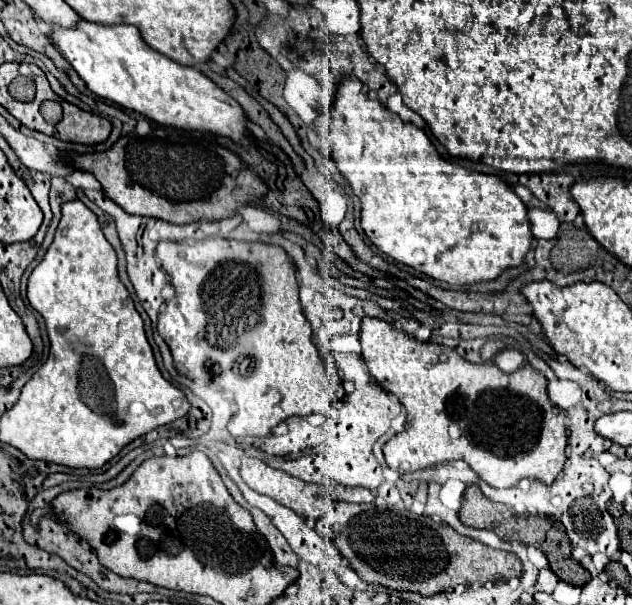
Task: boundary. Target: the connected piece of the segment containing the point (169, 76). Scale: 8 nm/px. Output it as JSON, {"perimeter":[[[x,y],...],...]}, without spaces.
{"perimeter":[[[79,21],[73,29],[63,29],[53,25],[53,39],[61,55],[71,63],[71,67],[79,73],[79,77],[87,83],[87,87],[101,99],[109,99],[123,109],[135,111],[163,127],[183,129],[183,131],[199,131],[213,133],[219,137],[229,137],[241,147],[249,147],[251,133],[247,129],[247,115],[243,107],[221,87],[217,87],[207,75],[193,67],[185,67],[175,63],[173,59],[161,55],[151,49],[139,35],[139,29],[133,25],[95,25],[89,21]]]}

